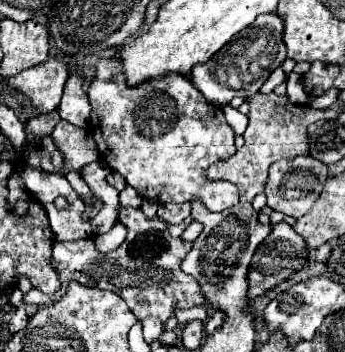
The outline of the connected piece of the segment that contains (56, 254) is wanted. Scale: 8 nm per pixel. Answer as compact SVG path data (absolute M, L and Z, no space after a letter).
M139 209L139 219L129 221L129 239L111 253L97 251L93 235L76 241L55 241L51 251L51 265L59 273L61 289L49 295L39 289L31 289L23 297L23 301L35 305L55 303L67 291L67 283L75 279L81 285L95 285L99 289L119 293L119 297L125 299L131 313L139 321L147 317L157 317L161 323L167 323L167 319L173 317L175 309L203 305L203 293L199 293L197 281L181 271L181 261L185 259L189 249L191 243L183 239L173 239L161 219L147 219Z

